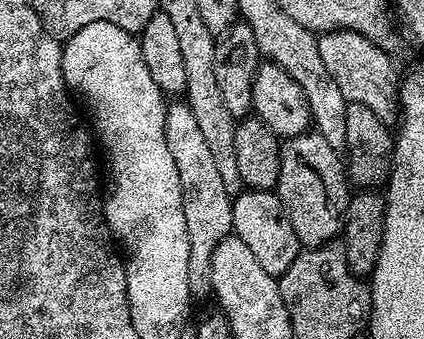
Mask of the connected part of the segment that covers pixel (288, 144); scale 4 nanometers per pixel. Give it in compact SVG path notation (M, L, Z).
M316 129L307 130L302 135L288 136L281 143L279 181L275 190L283 201L283 209L291 221L291 229L295 229L295 237L299 237L302 248L332 244L336 240L333 238L342 234L351 198L351 184L338 148L327 145L327 137L323 137Z

